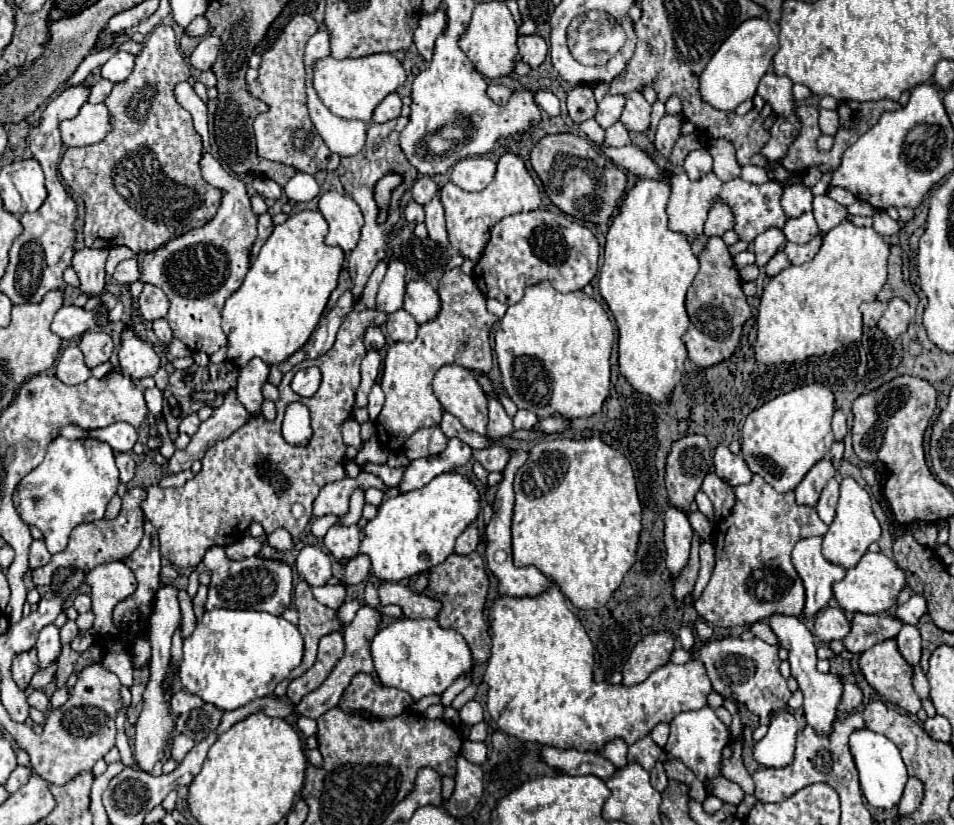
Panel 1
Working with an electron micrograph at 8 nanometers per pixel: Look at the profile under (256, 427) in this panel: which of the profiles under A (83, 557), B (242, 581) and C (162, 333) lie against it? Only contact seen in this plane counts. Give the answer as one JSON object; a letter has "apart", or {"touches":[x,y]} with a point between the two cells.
{"A":{"touches":[139,505]},"B":{"touches":[209,548]},"C":"apart"}

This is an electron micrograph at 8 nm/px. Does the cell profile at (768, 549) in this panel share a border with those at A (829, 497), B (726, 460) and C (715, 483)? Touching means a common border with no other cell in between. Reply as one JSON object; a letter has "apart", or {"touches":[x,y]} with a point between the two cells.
{"A":{"touches":[819,516]},"B":{"touches":[745,483]},"C":{"touches":[733,505]}}

